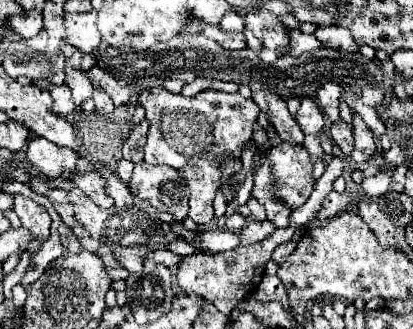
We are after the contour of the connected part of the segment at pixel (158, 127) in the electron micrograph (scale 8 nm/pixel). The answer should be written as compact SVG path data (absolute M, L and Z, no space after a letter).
M164 87L140 91L138 101L150 121L144 161L176 169L190 189L188 217L200 225L208 225L214 217L212 201L220 181L220 157L242 155L244 145L252 139L252 125L260 111L258 105L252 99L244 99L240 93L232 95L208 89L196 97L185 97L170 93Z

